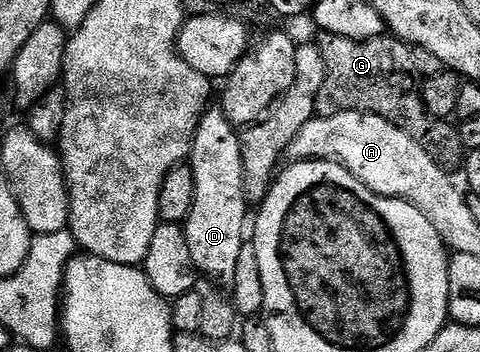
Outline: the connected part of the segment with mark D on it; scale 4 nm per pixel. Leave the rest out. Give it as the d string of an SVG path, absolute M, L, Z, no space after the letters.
M207 108L198 124L188 164L196 179L196 199L184 228L194 268L210 277L237 278L242 261L242 240L248 237L248 206L244 195L242 138L221 108Z

